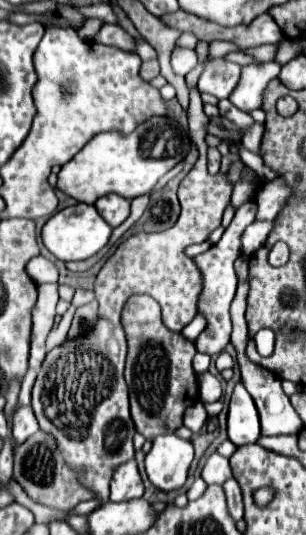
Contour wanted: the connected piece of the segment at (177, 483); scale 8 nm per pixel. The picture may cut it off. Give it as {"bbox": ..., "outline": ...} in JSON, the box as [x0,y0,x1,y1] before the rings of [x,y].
{"bbox":[146,433,194,491],"outline":[[[174,433],[158,435],[146,455],[146,473],[150,483],[162,491],[180,489],[186,483],[192,459],[194,447],[190,441],[180,439]]]}

